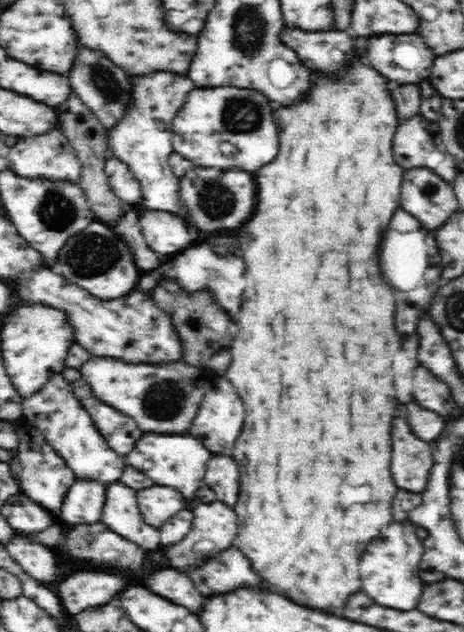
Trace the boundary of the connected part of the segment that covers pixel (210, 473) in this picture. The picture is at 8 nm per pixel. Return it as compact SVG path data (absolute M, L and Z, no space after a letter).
M215 455L205 473L205 483L217 493L217 499L235 507L237 491L239 491L239 471L237 463L227 455Z

